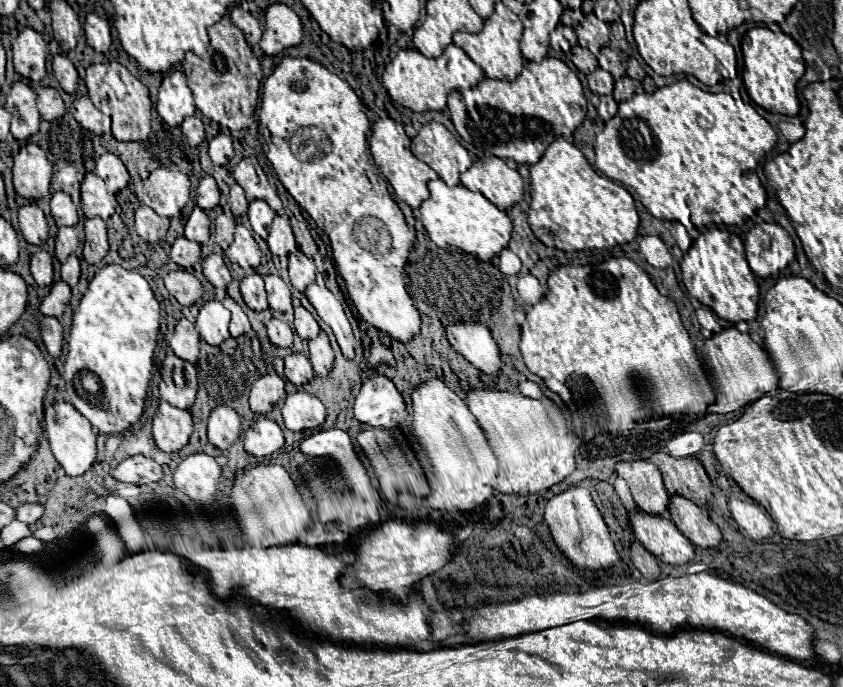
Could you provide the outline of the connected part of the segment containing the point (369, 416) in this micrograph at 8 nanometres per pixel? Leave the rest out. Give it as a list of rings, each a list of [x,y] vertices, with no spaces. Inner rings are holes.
[[[383,374],[363,382],[355,398],[353,412],[359,422],[375,428],[393,428],[407,418],[407,406],[401,392]]]

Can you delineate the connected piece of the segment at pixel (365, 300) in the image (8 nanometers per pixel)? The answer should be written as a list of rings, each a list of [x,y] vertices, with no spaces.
[[[283,58],[281,64],[273,70],[273,74],[263,84],[263,96],[261,96],[261,108],[259,108],[259,134],[261,134],[261,142],[267,146],[265,154],[267,154],[269,162],[273,164],[273,168],[275,168],[281,184],[297,200],[297,204],[315,220],[315,224],[329,236],[331,248],[333,248],[333,260],[337,264],[339,274],[345,280],[349,298],[351,298],[353,306],[357,308],[357,312],[361,314],[361,318],[367,324],[371,324],[371,326],[375,326],[375,328],[379,328],[383,332],[387,332],[391,338],[401,340],[401,342],[407,342],[409,338],[413,338],[415,334],[419,334],[419,326],[421,326],[421,316],[419,316],[417,308],[413,306],[413,300],[407,294],[405,280],[403,280],[403,266],[407,262],[407,256],[409,256],[409,250],[413,246],[415,234],[409,230],[409,226],[407,226],[407,222],[403,218],[403,212],[399,210],[399,206],[391,198],[391,194],[387,190],[387,180],[383,176],[377,176],[375,166],[369,164],[369,156],[367,156],[367,132],[369,132],[370,127],[371,123],[368,117],[365,116],[363,106],[361,106],[357,94],[353,92],[353,88],[345,80],[341,80],[339,76],[331,74],[325,66],[321,66],[321,64],[317,64],[317,62],[309,60],[309,58]]]

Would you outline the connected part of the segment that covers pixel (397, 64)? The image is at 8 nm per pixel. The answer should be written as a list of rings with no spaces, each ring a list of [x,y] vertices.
[[[449,44],[439,58],[425,58],[419,50],[401,50],[395,60],[383,72],[383,84],[393,102],[405,106],[413,112],[431,112],[445,110],[447,96],[451,92],[469,90],[485,78],[483,70],[455,44]]]

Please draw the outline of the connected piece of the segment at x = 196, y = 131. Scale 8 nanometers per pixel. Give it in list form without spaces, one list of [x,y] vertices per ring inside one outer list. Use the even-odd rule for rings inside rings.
[[[189,116],[185,118],[185,122],[181,124],[183,134],[187,136],[191,146],[199,146],[205,140],[205,130],[203,130],[203,122],[199,116]]]

